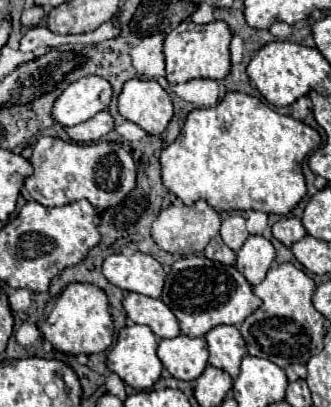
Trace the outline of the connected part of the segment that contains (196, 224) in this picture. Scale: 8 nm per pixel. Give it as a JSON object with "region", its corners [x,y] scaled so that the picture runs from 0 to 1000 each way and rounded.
{"region":[[[604,491],[604,506],[520,501],[483,516],[477,536],[459,550],[459,585],[489,614],[538,629],[568,629],[568,624],[610,619],[622,600],[634,595],[634,585],[659,575],[659,565],[665,565],[665,526],[640,506],[628,506],[616,491]]]}

